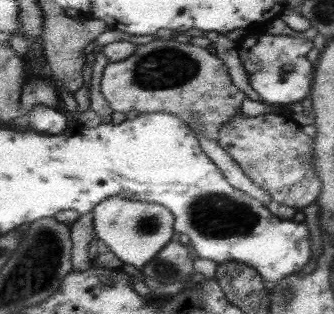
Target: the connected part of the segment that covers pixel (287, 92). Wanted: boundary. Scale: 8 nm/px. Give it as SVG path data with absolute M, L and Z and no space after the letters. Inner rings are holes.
M259 32L244 37L238 42L238 54L241 63L249 77L249 84L255 90L262 101L268 104L280 104L286 106L298 105L304 97L310 97L310 89L312 89L312 63L306 59L306 53L310 53L310 49L314 49L312 40L303 37L290 37L287 35L272 35ZM290 63L298 65L304 63L302 67L294 67L292 77L290 71L286 71L286 67Z

